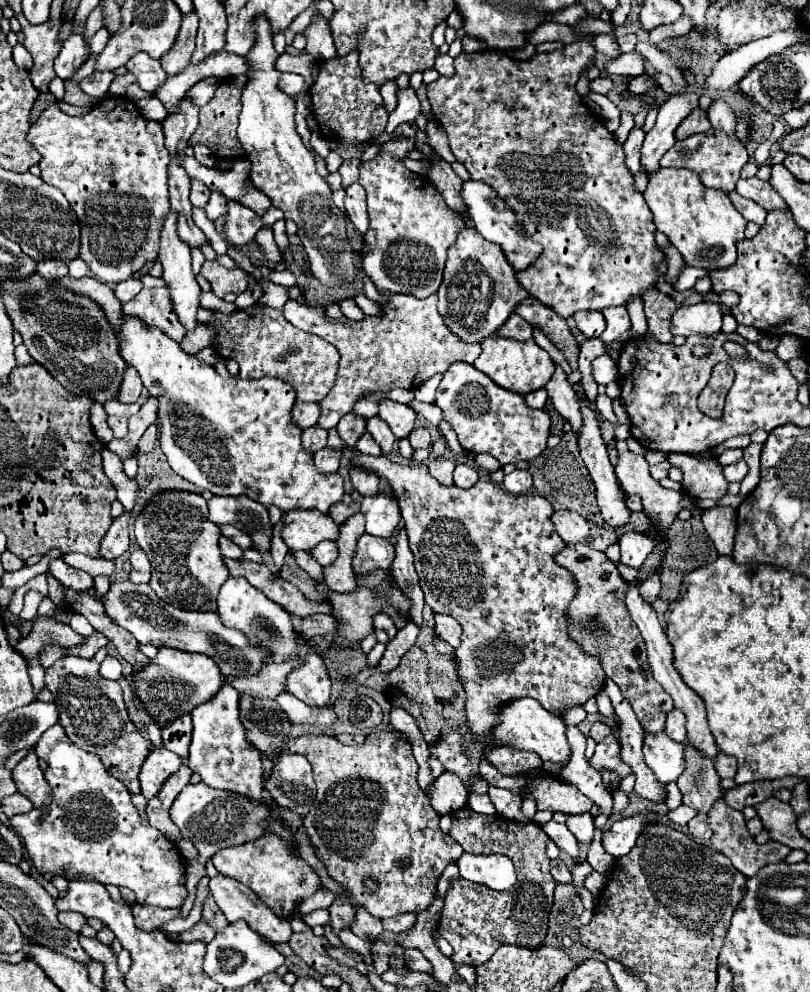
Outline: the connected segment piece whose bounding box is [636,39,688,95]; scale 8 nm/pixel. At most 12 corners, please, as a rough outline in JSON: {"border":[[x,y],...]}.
{"border":[[640,41],[646,73],[668,95],[686,93],[688,83],[670,53]]}

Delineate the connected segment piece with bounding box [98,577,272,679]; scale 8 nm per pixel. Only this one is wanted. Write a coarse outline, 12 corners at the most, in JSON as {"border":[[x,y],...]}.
{"border":[[110,579],[98,601],[138,643],[210,655],[226,677],[252,677],[264,645],[184,611],[150,585]]}

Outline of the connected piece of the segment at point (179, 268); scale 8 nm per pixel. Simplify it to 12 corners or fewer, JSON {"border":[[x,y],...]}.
{"border":[[174,209],[162,227],[158,261],[174,311],[188,331],[198,325],[202,289],[190,247],[178,237]]}

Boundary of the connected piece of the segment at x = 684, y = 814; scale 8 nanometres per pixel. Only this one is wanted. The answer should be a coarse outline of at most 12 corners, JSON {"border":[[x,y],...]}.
{"border":[[684,804],[668,812],[675,824],[686,825],[696,811]]}

